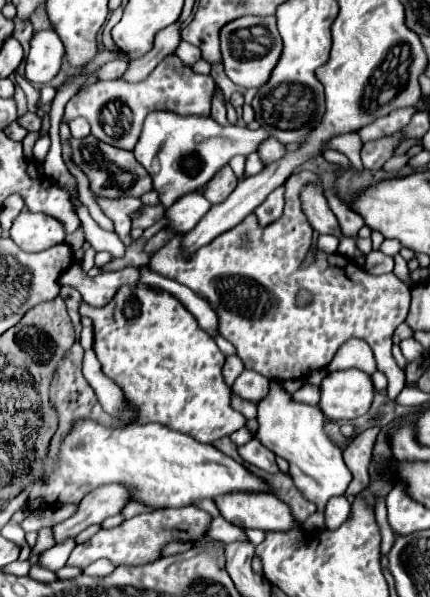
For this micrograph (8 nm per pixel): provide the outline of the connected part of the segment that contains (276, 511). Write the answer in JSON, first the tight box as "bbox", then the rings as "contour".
{"bbox":[213,493,293,531],"contour":[[[225,493],[225,497],[215,497],[213,501],[221,517],[237,527],[249,527],[261,531],[285,531],[293,527],[293,513],[273,493]]]}

